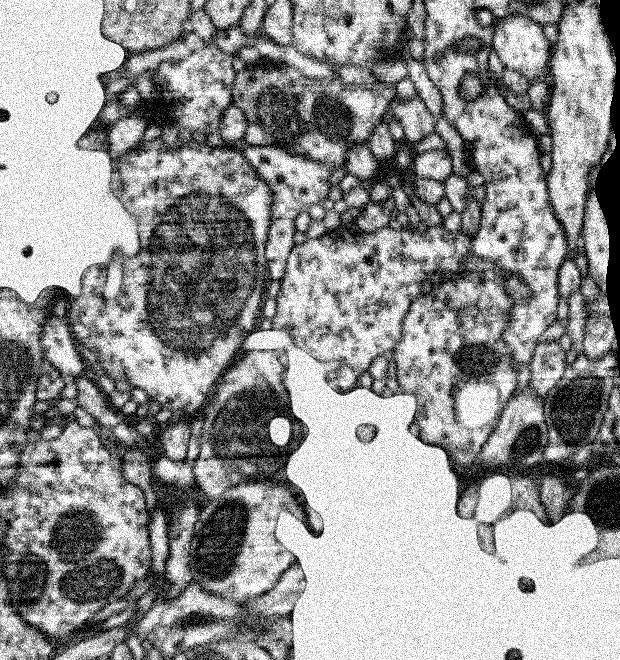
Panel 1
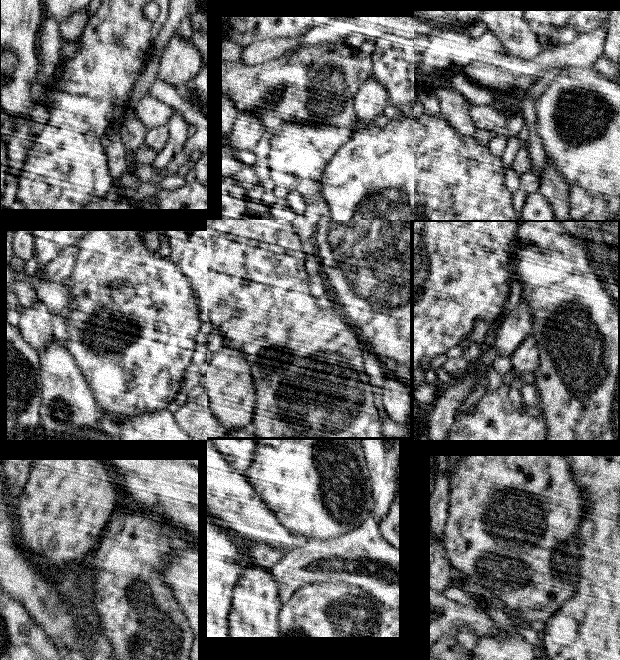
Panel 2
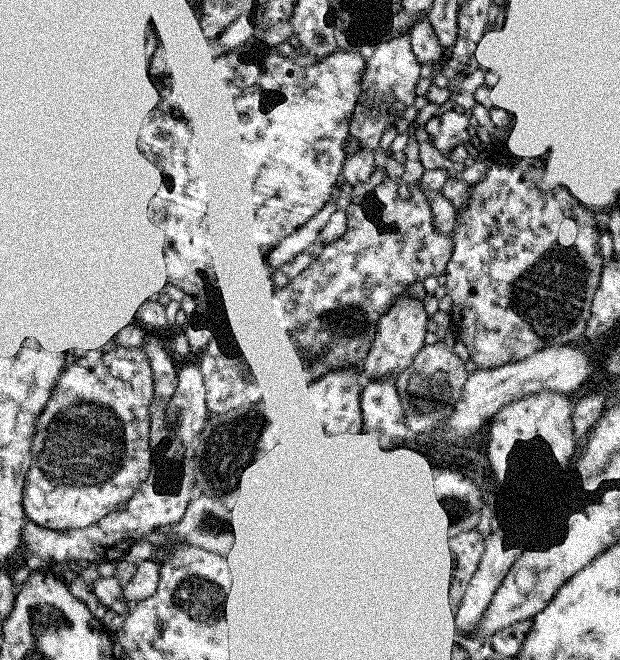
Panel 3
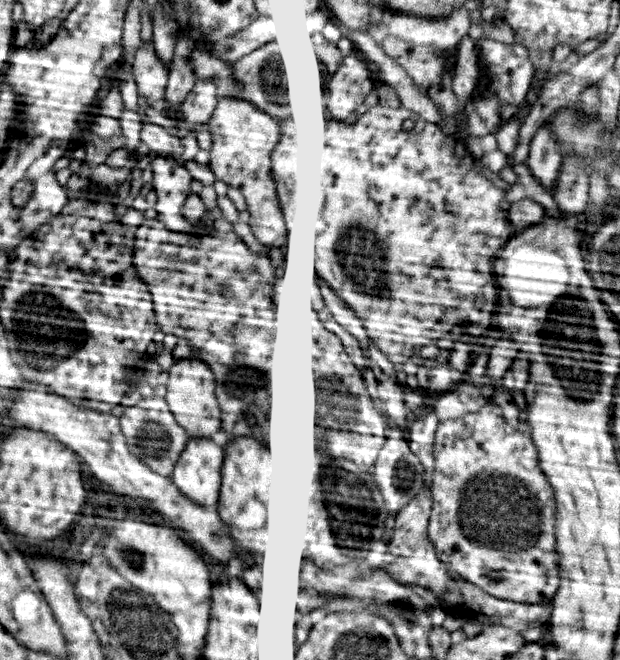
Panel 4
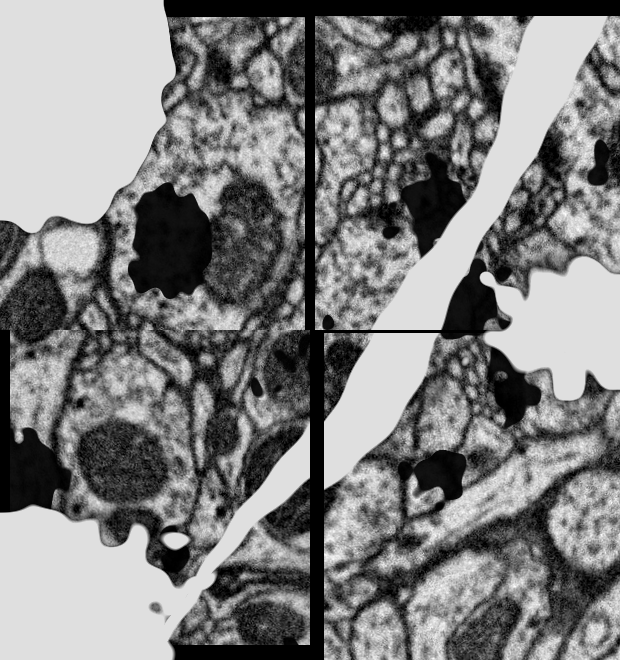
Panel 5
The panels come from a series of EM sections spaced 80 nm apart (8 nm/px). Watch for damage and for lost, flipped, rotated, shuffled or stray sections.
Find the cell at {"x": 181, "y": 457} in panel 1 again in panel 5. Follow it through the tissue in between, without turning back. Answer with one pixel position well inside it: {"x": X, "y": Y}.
{"x": 233, "y": 364}

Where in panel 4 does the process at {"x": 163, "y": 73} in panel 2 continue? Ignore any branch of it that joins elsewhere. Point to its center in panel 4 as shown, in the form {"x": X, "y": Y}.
{"x": 152, "y": 77}

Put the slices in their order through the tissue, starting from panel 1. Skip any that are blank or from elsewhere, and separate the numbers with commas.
1, 2, 5, 4, 3

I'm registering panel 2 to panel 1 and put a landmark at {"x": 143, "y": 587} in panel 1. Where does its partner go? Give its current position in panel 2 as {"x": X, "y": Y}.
{"x": 451, "y": 572}

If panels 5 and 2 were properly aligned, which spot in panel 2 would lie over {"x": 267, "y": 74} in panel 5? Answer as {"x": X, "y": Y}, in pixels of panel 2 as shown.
{"x": 370, "y": 92}

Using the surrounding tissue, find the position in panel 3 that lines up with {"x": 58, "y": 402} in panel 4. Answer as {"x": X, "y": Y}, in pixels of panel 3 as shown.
{"x": 523, "y": 367}

